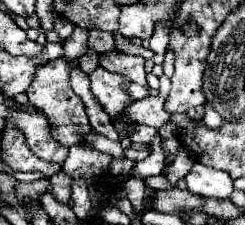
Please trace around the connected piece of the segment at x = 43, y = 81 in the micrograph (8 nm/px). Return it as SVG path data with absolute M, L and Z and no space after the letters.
M65 58L53 60L47 66L39 68L39 72L35 74L31 86L27 88L27 96L29 102L35 104L37 108L41 108L47 114L47 120L51 124L51 132L53 138L57 138L57 142L61 142L63 146L71 148L77 144L83 144L83 134L91 132L87 114L85 114L85 106L81 102L81 98L73 92L71 84L69 84L69 74L73 70L73 64L67 62Z

